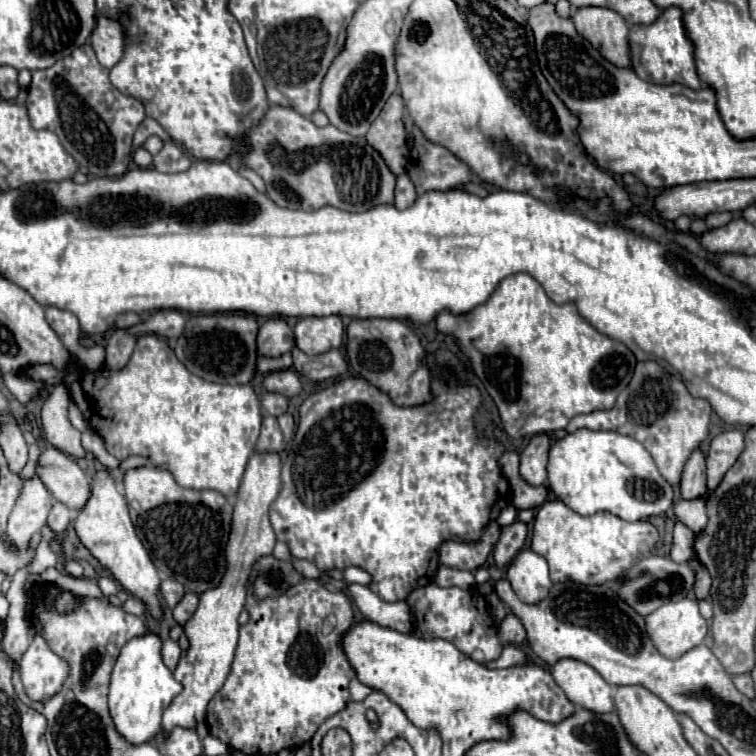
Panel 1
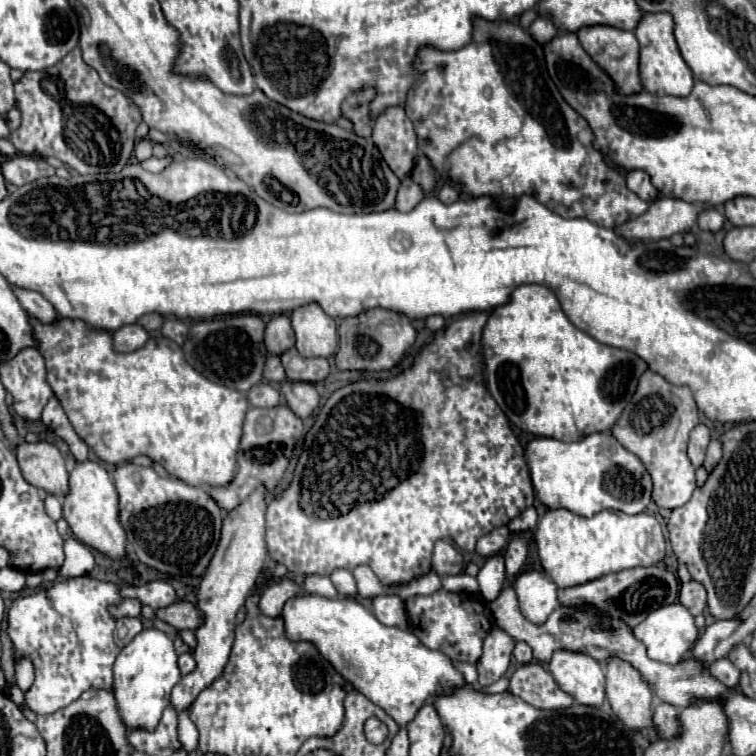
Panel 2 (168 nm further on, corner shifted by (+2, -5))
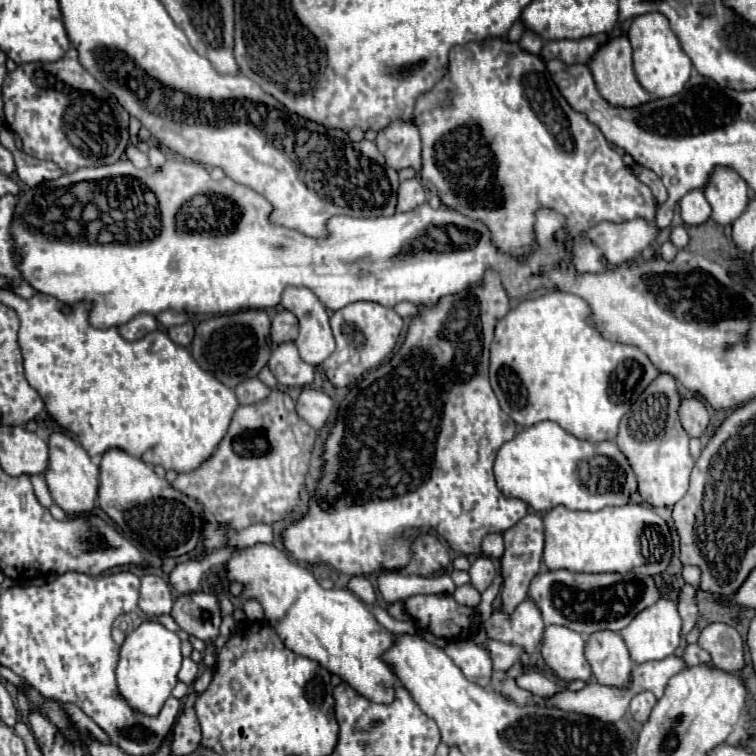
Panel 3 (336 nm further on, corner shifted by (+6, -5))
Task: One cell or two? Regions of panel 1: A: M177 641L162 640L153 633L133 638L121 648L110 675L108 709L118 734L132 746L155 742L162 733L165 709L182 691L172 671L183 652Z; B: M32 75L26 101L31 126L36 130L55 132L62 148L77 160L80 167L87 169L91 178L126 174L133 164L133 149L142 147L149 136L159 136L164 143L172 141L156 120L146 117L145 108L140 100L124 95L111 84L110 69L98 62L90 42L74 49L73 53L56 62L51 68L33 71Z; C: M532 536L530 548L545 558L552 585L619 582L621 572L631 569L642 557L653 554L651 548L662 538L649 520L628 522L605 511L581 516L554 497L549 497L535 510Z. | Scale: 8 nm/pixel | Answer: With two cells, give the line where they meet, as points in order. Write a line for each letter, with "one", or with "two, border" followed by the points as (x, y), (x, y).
A: two, border (162, 642), (160, 656), (164, 664), (171, 671)
B: two, border (145, 116), (134, 131), (131, 141), (133, 148)
C: one

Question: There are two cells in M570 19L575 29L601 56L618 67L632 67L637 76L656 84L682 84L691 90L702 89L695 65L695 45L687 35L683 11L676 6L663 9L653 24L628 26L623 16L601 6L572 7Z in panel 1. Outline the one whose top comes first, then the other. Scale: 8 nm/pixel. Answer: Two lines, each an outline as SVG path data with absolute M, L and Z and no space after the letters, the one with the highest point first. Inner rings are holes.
M601 6L572 7L570 19L575 29L601 56L618 67L630 67L628 33L630 27L619 13Z
M676 6L663 9L653 24L637 24L629 26L628 48L630 67L642 80L656 84L682 84L691 90L702 89L695 65L695 45L687 35L683 21L683 11Z

